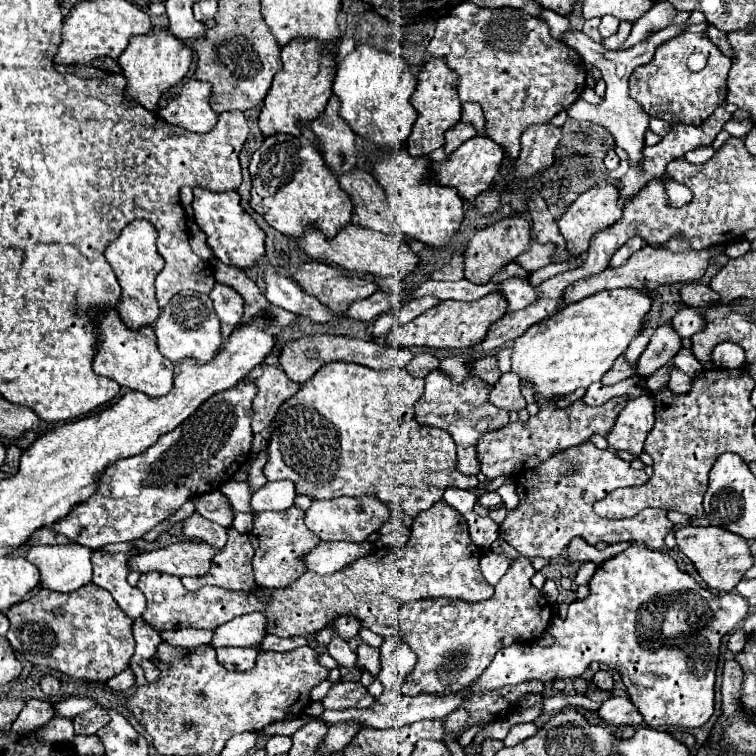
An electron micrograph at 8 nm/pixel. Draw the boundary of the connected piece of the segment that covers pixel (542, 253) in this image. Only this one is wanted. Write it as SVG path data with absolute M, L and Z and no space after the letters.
M532 242L530 250L524 252L524 256L518 256L516 264L520 264L524 270L534 272L538 268L544 268L548 264L552 264L552 256L556 254L556 244L540 244L540 242Z

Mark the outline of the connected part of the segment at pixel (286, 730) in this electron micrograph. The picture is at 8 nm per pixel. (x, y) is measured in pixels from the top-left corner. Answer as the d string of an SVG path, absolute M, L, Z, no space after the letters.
M302 716L298 720L290 720L290 722L276 722L276 724L270 724L268 728L262 730L264 736L274 736L274 734L284 734L284 736L292 736L292 732L296 732L300 726L304 726L308 722L310 716Z

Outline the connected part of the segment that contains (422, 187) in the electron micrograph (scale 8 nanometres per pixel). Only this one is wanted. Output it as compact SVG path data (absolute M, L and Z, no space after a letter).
M402 148L394 158L384 156L384 160L376 162L372 170L386 192L386 212L392 216L392 226L398 234L426 246L446 246L448 240L456 236L464 220L464 200L454 188L428 182L428 158L412 158L406 148Z

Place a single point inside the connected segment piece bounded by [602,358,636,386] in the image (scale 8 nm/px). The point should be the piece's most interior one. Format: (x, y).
(621, 370)

